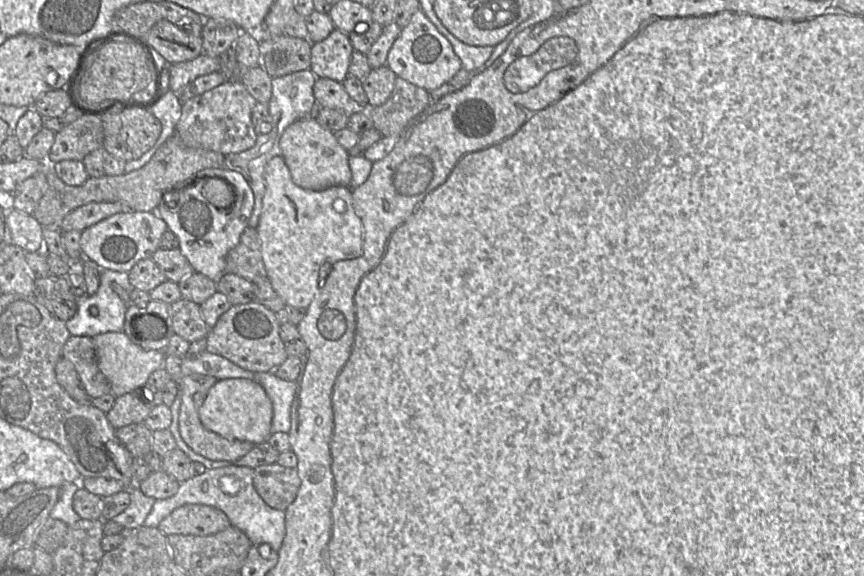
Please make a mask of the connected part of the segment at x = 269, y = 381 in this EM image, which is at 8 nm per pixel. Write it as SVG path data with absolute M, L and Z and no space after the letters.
M272 372L255 373L254 380L266 391L272 403L271 432L286 432L291 428L290 411L296 394L295 380L283 380Z

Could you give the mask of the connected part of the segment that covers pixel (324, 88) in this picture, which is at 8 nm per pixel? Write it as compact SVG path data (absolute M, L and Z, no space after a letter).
M316 78L313 94L320 107L338 110L346 115L368 111L367 105L357 103L348 95L342 83L331 79Z

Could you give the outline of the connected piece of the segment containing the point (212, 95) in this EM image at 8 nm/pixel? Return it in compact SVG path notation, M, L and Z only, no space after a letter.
M241 81L225 82L182 103L176 134L189 147L210 149L223 155L248 150L258 136L251 118L257 102Z

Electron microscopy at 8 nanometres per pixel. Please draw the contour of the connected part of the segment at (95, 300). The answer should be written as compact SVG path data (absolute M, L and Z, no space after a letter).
M100 266L101 284L98 291L92 296L80 299L78 310L75 316L65 322L65 325L72 336L94 337L106 332L123 332L125 314L128 308L120 296L112 289L112 284L116 283L128 293L135 289L129 281L128 272L119 272Z

